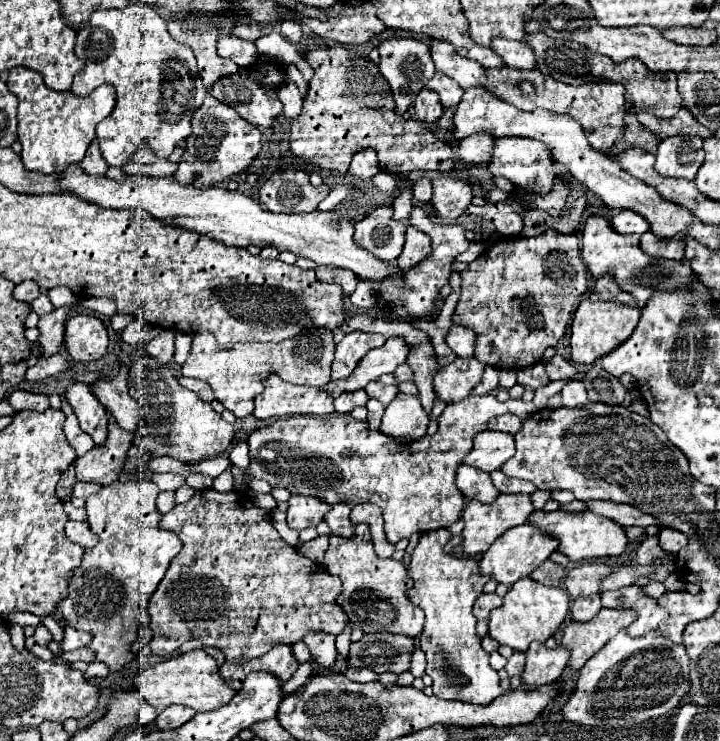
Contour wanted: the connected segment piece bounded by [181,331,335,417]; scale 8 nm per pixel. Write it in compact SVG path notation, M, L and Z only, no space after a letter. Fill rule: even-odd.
M209 331L193 335L193 347L189 359L183 363L181 373L185 377L207 381L215 393L215 399L223 403L237 417L247 417L253 413L253 399L259 393L259 379L277 373L283 381L295 385L321 387L329 381L331 361L333 361L333 333L315 331L287 339L281 343L241 343L233 349L221 349Z

